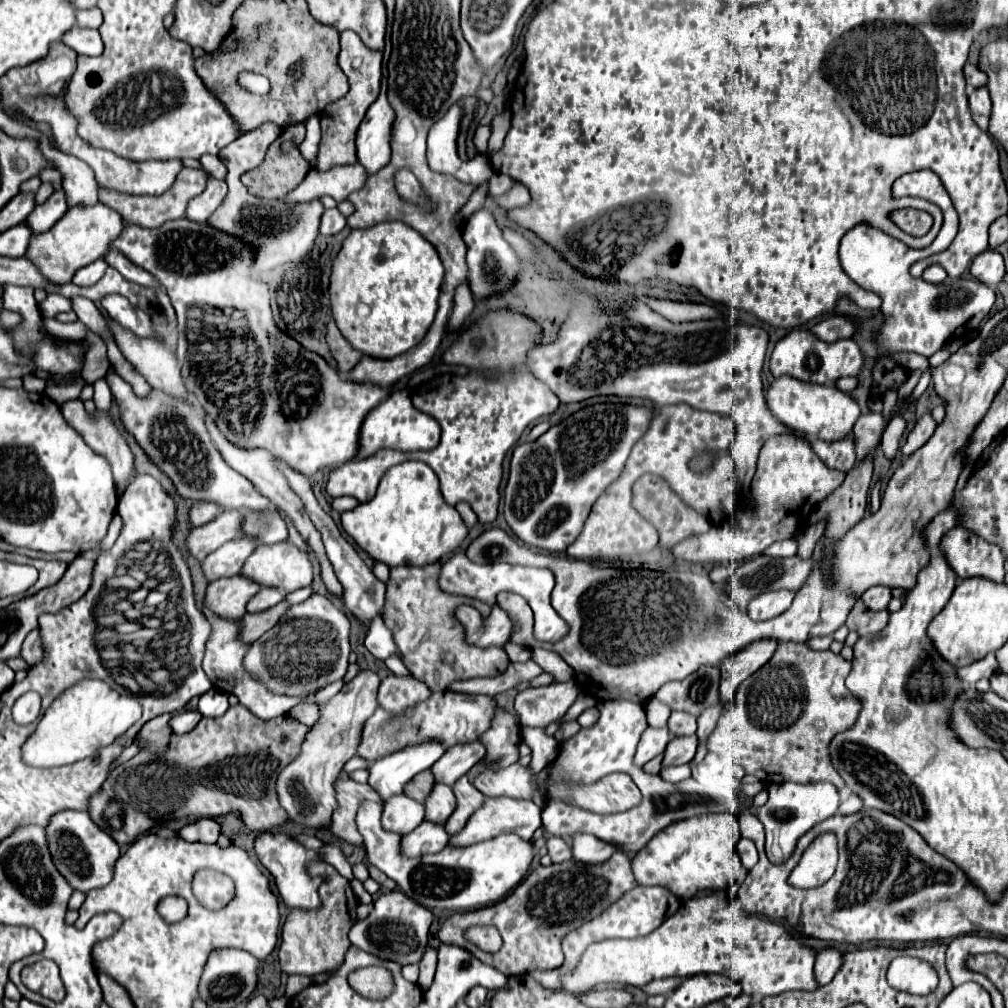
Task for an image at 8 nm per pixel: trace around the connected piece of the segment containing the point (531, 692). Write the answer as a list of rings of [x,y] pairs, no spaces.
[[[566,681],[566,683],[550,683],[544,687],[528,687],[524,691],[520,691],[516,695],[516,715],[520,719],[522,727],[546,727],[552,721],[560,721],[566,711],[570,709],[570,705],[576,701],[578,697],[578,685],[574,681]]]

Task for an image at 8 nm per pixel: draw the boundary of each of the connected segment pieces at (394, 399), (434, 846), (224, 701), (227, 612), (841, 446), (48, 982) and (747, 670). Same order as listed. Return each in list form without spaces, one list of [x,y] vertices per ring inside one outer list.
[[[406,389],[394,391],[394,395],[386,397],[378,407],[366,415],[359,432],[358,455],[354,461],[362,461],[370,455],[376,455],[380,449],[394,449],[394,451],[418,451],[418,449],[434,449],[440,441],[440,425],[426,413],[418,411]]]
[[[424,821],[410,835],[402,837],[402,853],[408,857],[438,853],[438,851],[442,851],[442,847],[448,845],[448,839],[450,837],[442,825]]]
[[[208,689],[204,695],[200,695],[198,711],[204,717],[220,717],[228,711],[228,695],[218,691],[218,689]]]
[[[242,575],[218,579],[214,583],[208,583],[202,605],[210,607],[210,611],[214,611],[216,615],[222,615],[222,619],[240,619],[246,613],[244,607],[248,599],[258,591],[260,585]]]
[[[846,437],[842,441],[816,441],[816,439],[810,439],[810,447],[822,459],[822,463],[826,463],[826,467],[842,471],[842,473],[848,473],[856,460],[852,437]]]
[[[46,959],[30,967],[24,967],[22,983],[28,989],[36,989],[38,993],[52,1001],[53,996],[54,1000],[63,1000],[66,995],[58,966],[53,961],[46,961]]]
[[[758,641],[748,645],[746,649],[738,651],[736,655],[730,655],[722,663],[722,687],[720,687],[720,699],[726,707],[732,705],[738,685],[748,679],[754,671],[758,671],[770,657],[774,655],[778,643],[776,641]]]

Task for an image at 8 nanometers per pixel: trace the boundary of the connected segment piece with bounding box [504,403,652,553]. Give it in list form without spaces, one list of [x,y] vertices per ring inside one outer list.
[[[598,403],[550,427],[536,441],[520,443],[512,453],[504,503],[504,517],[516,537],[544,551],[564,553],[602,489],[622,473],[632,445],[648,429],[650,415],[646,407]]]

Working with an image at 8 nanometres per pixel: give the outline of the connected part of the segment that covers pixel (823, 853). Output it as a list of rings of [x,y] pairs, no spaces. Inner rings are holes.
[[[828,831],[818,835],[802,853],[796,869],[790,875],[790,885],[810,889],[826,883],[838,865],[838,839]]]

